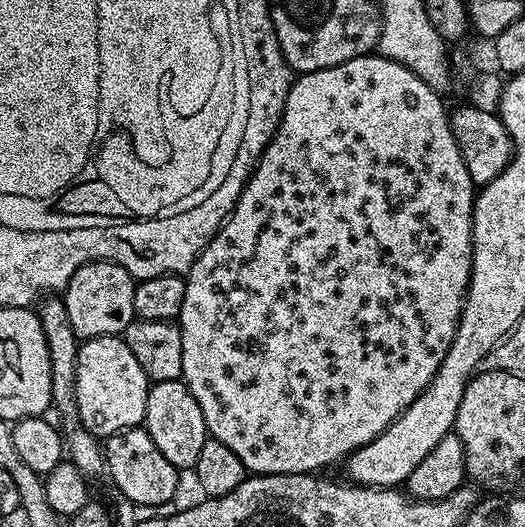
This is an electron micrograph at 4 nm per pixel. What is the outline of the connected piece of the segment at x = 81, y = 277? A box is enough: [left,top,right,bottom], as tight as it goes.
[61,259,136,340]

